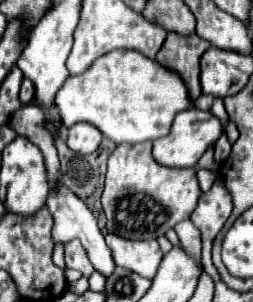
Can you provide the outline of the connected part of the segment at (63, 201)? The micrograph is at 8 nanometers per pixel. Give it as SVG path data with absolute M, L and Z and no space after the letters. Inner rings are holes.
M57 187L57 191L51 191L49 197L47 197L47 207L53 215L53 229L51 229L51 239L53 243L69 243L73 239L79 239L89 261L93 263L95 271L99 271L101 275L105 277L111 277L113 269L115 269L115 263L111 259L111 251L109 247L105 245L103 241L103 235L97 227L97 219L93 217L93 213L89 211L89 207L85 207L85 203L81 203L81 199L77 199L77 195L73 195L67 187Z

